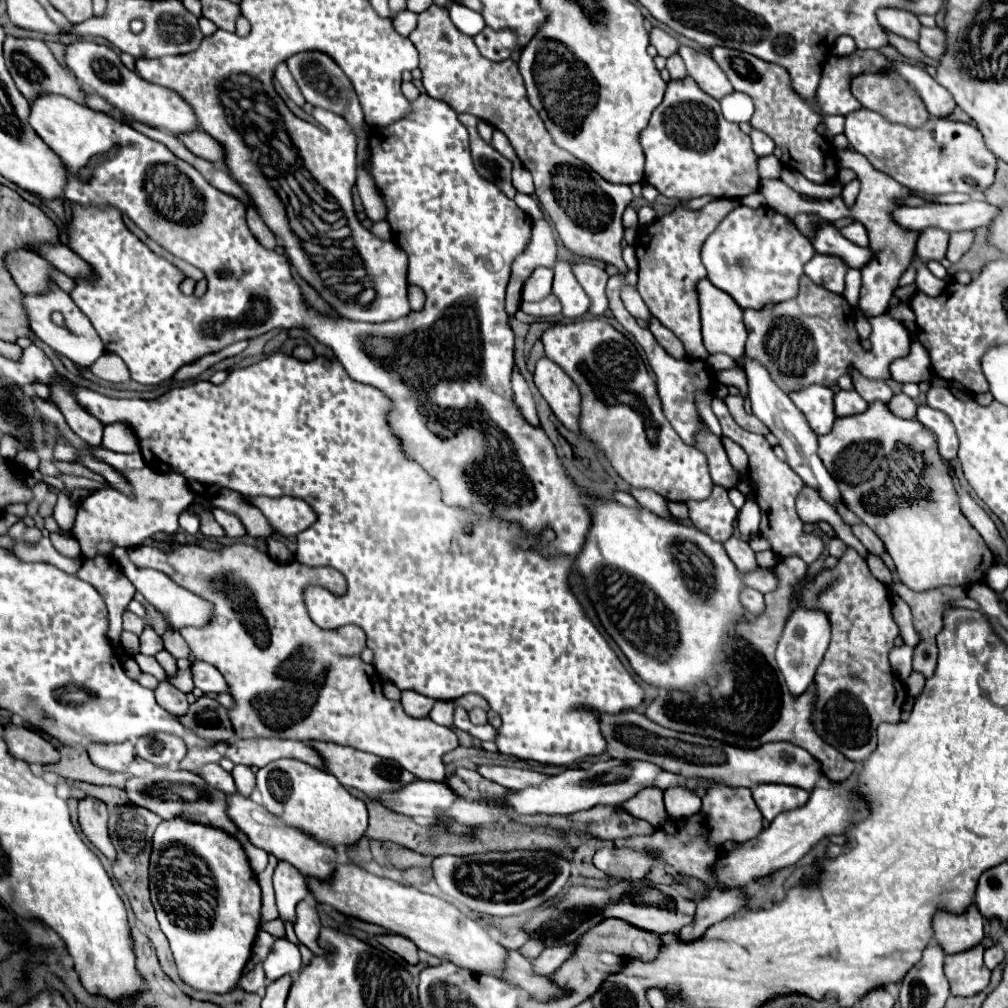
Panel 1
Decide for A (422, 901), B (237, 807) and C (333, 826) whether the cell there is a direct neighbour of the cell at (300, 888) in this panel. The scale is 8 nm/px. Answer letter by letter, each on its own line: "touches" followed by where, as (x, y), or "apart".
A: touches (307, 886)
B: touches (293, 866)
C: apart

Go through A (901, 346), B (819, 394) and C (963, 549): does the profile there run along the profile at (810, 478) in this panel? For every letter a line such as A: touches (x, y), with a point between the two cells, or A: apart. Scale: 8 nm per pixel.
A: touches (768, 373)
B: touches (803, 414)
C: touches (827, 470)

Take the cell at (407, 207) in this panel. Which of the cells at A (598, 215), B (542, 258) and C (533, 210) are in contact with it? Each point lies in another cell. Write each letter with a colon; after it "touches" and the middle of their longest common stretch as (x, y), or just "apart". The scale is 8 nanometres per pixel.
A: touches (443, 102)
B: touches (511, 268)
C: touches (521, 209)

